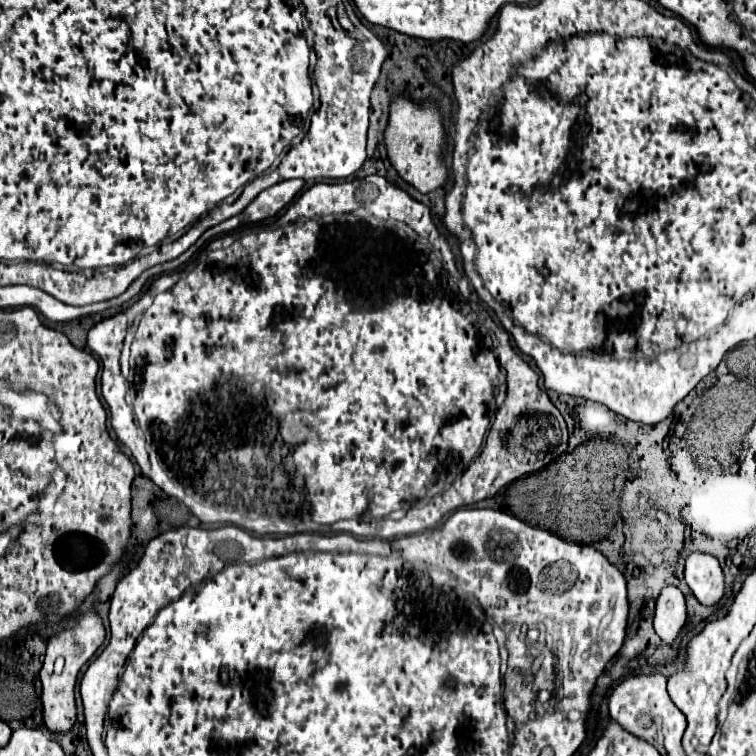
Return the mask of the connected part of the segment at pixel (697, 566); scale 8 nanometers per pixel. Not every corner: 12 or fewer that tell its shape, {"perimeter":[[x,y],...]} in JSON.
{"perimeter":[[710,554],[686,558],[686,584],[702,606],[724,598],[724,572]]}

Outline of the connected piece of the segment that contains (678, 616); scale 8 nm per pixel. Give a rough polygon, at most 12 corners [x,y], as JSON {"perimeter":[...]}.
{"perimeter":[[668,586],[656,600],[654,630],[672,646],[686,624],[684,594]]}

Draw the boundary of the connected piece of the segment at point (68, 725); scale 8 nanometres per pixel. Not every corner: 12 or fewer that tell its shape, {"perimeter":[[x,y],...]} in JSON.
{"perimeter":[[90,610],[48,640],[42,720],[52,734],[76,724],[74,686],[104,642]]}

